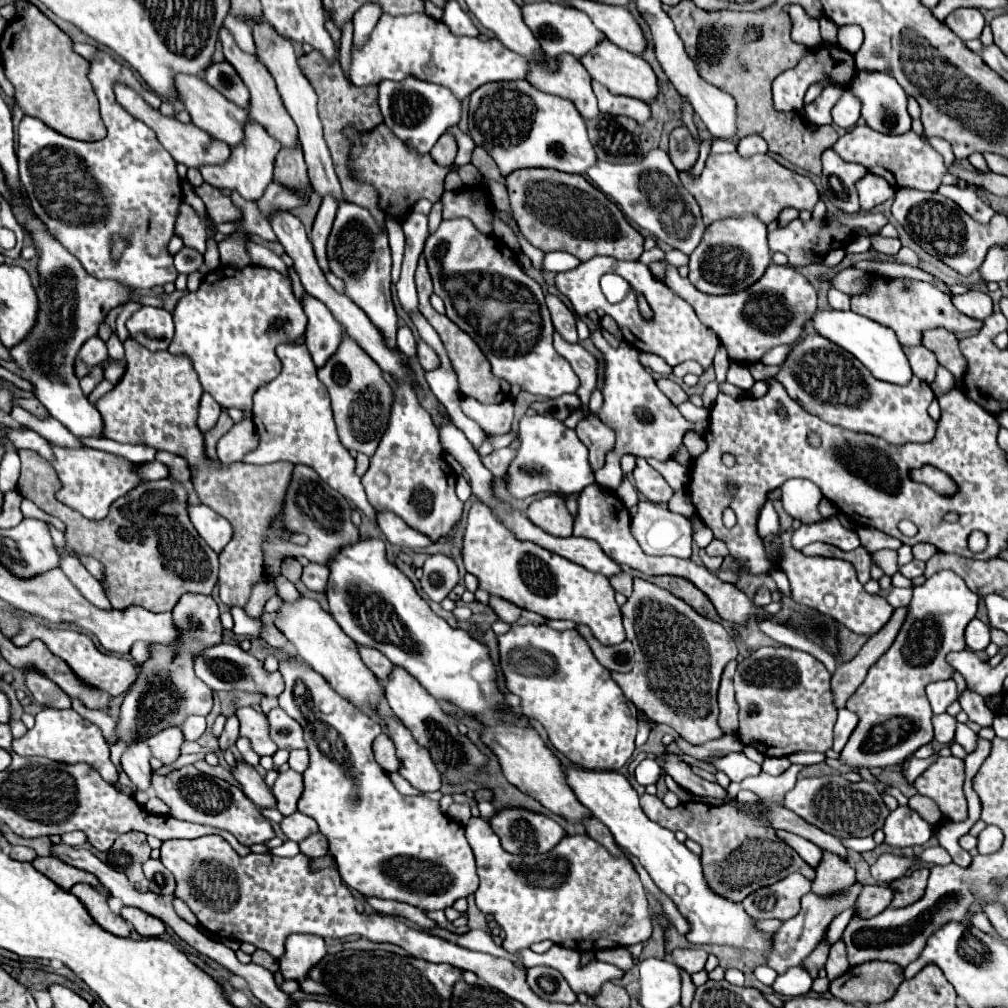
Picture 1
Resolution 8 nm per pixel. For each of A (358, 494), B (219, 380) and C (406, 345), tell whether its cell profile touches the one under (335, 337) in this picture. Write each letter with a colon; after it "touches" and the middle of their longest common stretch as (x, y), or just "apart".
A: touches (310, 356)
B: touches (305, 314)
C: apart

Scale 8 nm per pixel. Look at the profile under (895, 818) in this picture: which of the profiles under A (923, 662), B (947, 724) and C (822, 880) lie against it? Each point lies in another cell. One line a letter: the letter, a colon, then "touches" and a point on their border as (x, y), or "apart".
A: apart
B: apart
C: apart

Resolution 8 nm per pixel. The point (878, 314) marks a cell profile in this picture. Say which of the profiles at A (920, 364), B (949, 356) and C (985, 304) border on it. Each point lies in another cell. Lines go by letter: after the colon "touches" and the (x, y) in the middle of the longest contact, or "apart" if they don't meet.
A: touches (911, 345)
B: touches (934, 328)
C: touches (962, 312)

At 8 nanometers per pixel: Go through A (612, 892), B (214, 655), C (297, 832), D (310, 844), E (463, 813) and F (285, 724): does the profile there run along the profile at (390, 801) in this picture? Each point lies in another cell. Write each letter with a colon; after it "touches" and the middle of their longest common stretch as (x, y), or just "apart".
A: touches (474, 858)
B: touches (284, 682)
C: touches (311, 818)
D: touches (326, 839)
E: touches (454, 820)
F: touches (297, 722)

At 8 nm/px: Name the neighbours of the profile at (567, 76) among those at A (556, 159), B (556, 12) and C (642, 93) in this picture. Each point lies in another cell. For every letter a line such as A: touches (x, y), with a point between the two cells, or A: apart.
A: touches (557, 95)
B: touches (569, 54)
C: touches (585, 69)

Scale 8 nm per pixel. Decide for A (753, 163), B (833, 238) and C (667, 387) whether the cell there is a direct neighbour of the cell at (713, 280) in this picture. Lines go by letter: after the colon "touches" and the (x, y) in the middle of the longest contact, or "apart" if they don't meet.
A: touches (739, 215)
B: touches (767, 243)
C: apart

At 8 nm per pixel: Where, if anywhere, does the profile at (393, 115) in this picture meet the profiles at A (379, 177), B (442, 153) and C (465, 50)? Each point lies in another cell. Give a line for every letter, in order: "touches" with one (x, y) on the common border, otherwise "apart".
A: touches (402, 140)
B: touches (437, 141)
C: touches (423, 81)

